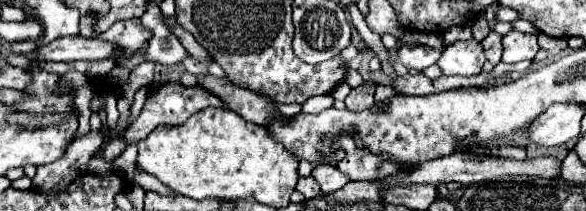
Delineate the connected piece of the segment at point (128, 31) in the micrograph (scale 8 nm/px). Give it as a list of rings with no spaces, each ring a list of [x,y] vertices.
[[[133,18],[133,20],[115,22],[107,32],[101,32],[99,38],[115,44],[119,50],[117,58],[121,60],[133,56],[151,38],[151,32],[141,26],[139,18]]]

